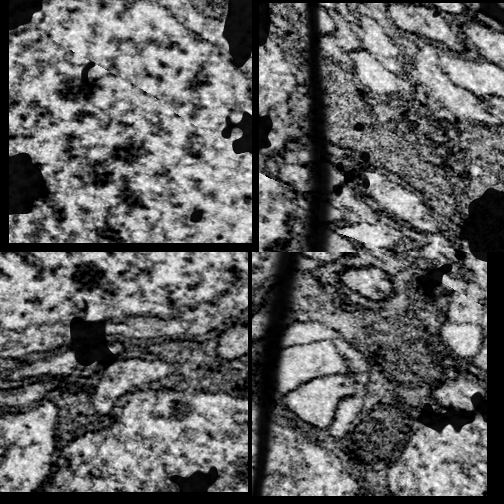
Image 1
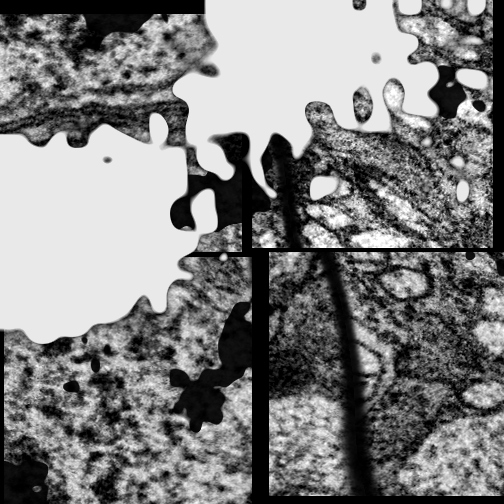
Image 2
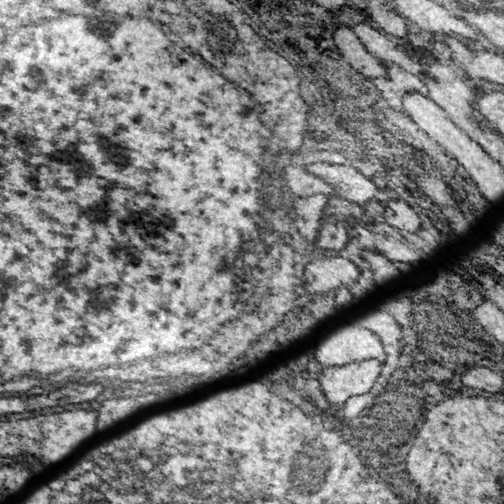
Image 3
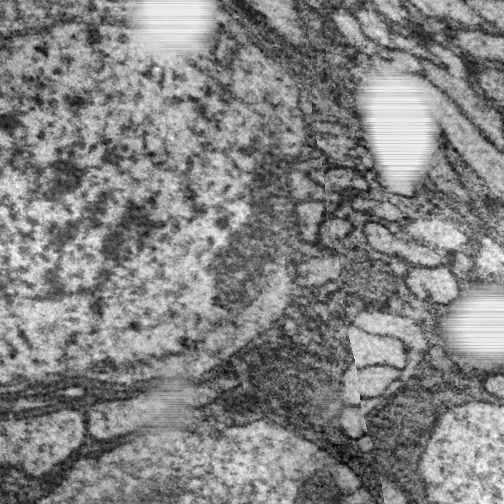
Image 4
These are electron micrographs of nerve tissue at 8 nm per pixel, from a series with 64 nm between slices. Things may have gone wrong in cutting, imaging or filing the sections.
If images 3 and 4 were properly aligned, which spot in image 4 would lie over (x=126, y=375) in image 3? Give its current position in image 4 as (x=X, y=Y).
(x=114, y=371)

